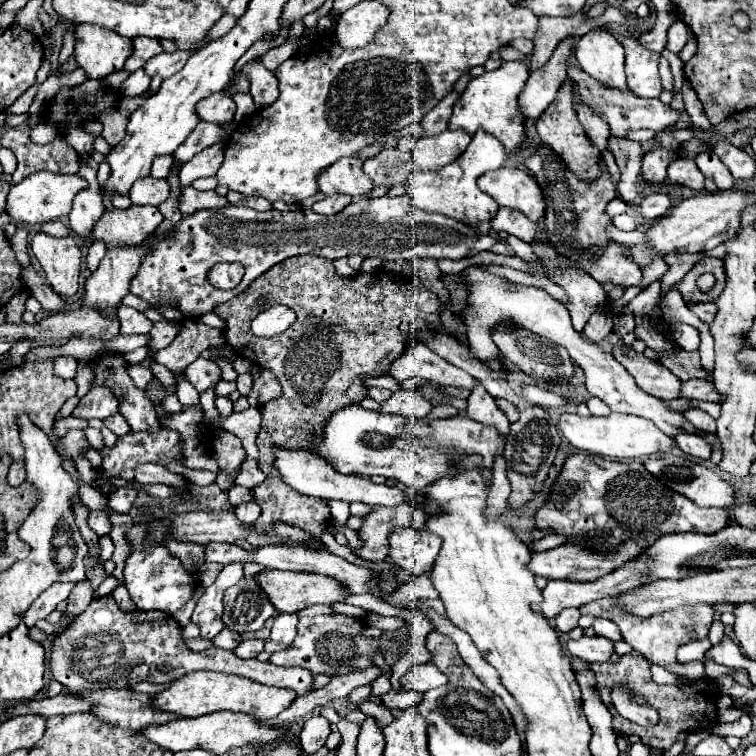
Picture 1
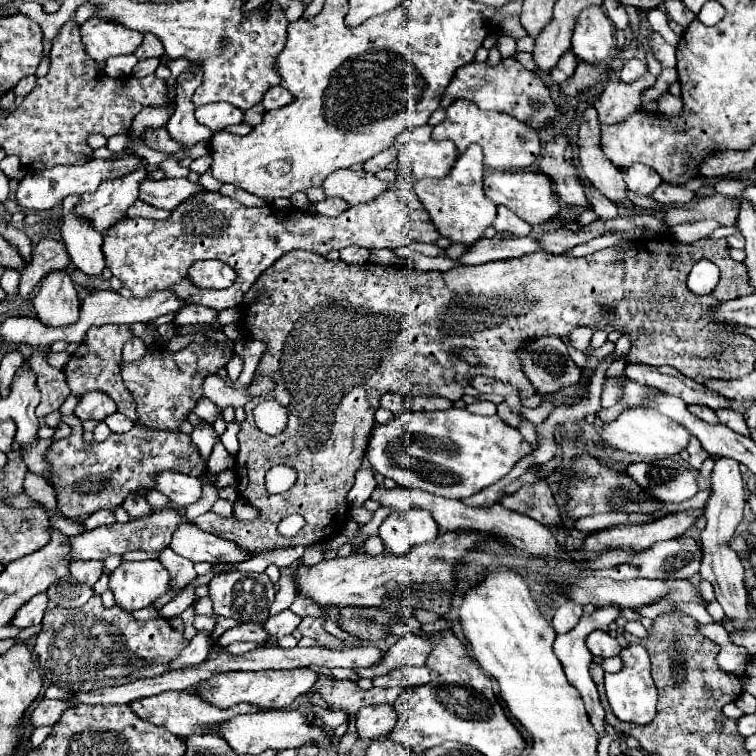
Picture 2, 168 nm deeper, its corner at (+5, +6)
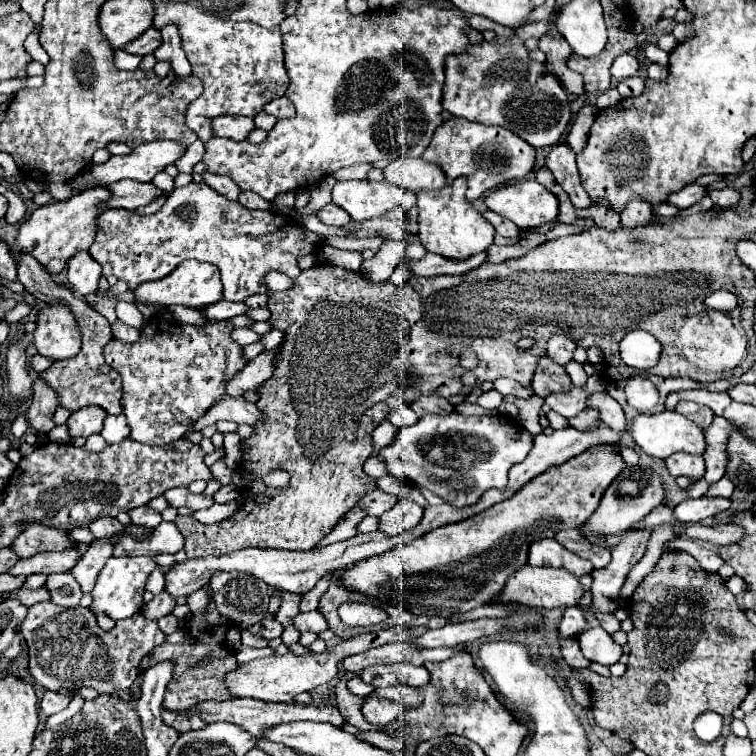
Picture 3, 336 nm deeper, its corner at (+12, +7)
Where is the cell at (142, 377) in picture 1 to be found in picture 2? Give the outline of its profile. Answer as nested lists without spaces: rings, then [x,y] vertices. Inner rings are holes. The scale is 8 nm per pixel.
[[[133,338],[131,342],[127,342],[127,346],[123,346],[123,362],[137,362],[145,354],[147,354],[147,348],[139,338]]]

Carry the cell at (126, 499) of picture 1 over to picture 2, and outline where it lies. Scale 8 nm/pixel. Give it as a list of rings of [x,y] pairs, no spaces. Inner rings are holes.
[[[131,492],[123,500],[123,508],[131,514],[131,518],[139,518],[139,516],[151,512],[151,506],[145,502],[145,498],[141,498],[141,494],[135,494],[135,492]]]

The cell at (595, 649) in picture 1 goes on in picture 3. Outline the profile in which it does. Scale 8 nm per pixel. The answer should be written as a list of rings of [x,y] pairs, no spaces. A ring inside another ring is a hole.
[[[602,627],[586,629],[584,633],[578,635],[578,643],[580,643],[582,655],[600,665],[618,663],[618,659],[622,657],[622,647],[614,643],[612,635],[606,633]]]

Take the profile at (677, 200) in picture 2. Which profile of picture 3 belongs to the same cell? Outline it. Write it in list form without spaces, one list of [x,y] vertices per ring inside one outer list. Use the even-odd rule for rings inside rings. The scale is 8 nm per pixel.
[[[690,183],[684,189],[680,189],[678,193],[674,193],[672,197],[668,197],[668,203],[678,209],[688,209],[694,203],[698,203],[706,193],[708,193],[708,187],[698,185],[698,183]]]

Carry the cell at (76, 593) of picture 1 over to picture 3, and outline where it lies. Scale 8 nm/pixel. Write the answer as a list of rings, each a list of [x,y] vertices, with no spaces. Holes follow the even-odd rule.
[[[96,539],[92,543],[92,547],[86,551],[86,555],[72,569],[72,575],[80,583],[84,593],[92,591],[92,585],[96,583],[96,577],[98,577],[100,569],[104,567],[106,559],[112,557],[112,549],[114,549],[112,543],[108,543],[104,539]]]

